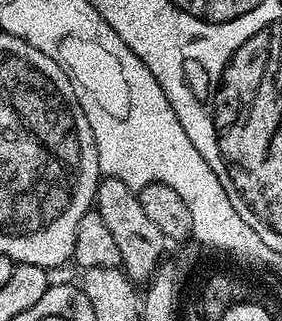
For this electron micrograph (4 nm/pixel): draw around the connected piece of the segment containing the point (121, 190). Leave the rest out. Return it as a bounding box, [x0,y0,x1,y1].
[95,178,167,285]

